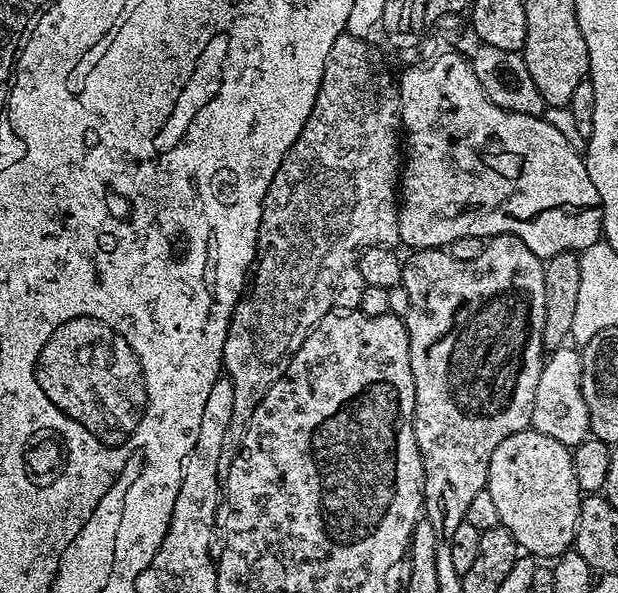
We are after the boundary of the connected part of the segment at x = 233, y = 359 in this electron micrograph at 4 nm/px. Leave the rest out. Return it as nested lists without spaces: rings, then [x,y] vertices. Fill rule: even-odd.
[[[344,32],[338,36],[336,43],[332,43],[332,51],[328,51],[328,59],[324,59],[324,79],[320,79],[320,91],[316,95],[316,103],[312,107],[312,115],[304,123],[304,131],[292,143],[288,155],[280,163],[272,183],[268,187],[268,195],[262,201],[262,214],[260,215],[260,227],[258,228],[258,250],[254,256],[252,276],[248,281],[248,288],[239,296],[234,313],[230,316],[228,335],[224,339],[224,355],[222,363],[225,376],[232,383],[232,419],[228,422],[228,431],[224,431],[224,447],[222,448],[222,460],[229,463],[236,459],[236,455],[242,446],[244,431],[250,425],[252,411],[260,407],[260,399],[268,395],[268,387],[276,383],[284,375],[292,355],[300,351],[300,343],[324,319],[324,315],[335,308],[334,284],[342,277],[345,269],[353,270],[358,264],[363,249],[371,249],[377,245],[394,247],[402,240],[400,227],[398,226],[398,206],[400,204],[400,170],[404,165],[404,130],[402,127],[402,97],[398,94],[398,81],[390,74],[382,53],[373,45],[373,40],[365,37],[357,37]]]

